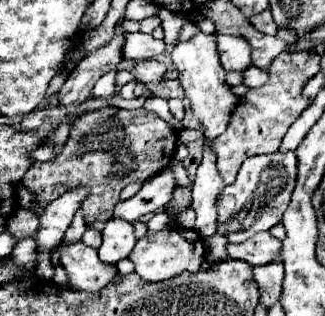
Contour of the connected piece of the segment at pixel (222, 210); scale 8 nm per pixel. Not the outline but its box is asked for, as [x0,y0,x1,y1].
[217,152,297,242]

